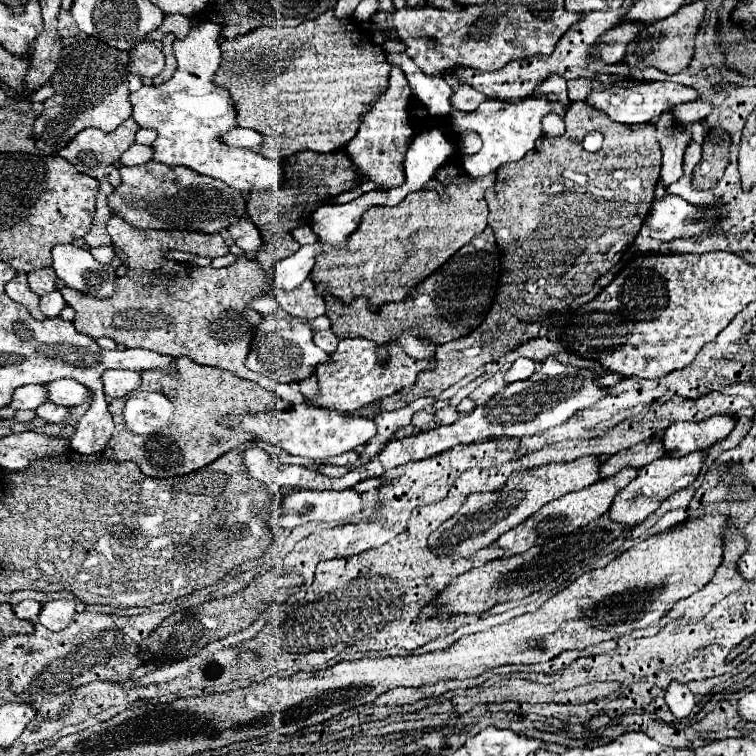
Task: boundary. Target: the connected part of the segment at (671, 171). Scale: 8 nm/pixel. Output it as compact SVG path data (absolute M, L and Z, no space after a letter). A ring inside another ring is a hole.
M666 110L656 123L656 133L662 148L660 182L664 188L668 188L682 176L682 160L684 160L686 146L690 144L690 132L678 126L672 112Z

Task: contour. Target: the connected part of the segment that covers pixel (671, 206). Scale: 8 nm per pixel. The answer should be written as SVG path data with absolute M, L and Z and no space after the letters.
M666 194L662 200L652 204L652 210L644 224L650 236L662 242L672 242L676 238L692 238L698 234L710 234L718 230L720 218L718 206L694 206L680 196Z

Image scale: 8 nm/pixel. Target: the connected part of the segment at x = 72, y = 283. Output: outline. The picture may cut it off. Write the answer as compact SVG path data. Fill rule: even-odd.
M60 244L52 248L54 270L58 278L78 292L94 298L110 298L116 290L116 272L110 264L94 260L90 250L72 244Z

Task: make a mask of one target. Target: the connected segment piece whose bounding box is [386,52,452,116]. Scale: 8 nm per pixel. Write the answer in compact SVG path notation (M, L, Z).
M406 52L402 56L388 56L386 58L390 64L398 64L408 82L410 82L410 88L414 92L414 96L428 106L428 112L432 116L446 116L450 110L452 110L452 102L450 102L450 96L452 96L452 86L446 82L444 76L426 76L408 56Z

